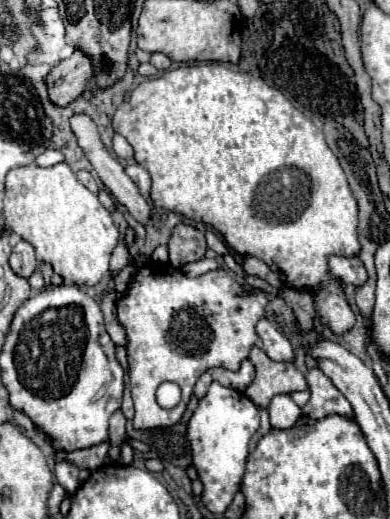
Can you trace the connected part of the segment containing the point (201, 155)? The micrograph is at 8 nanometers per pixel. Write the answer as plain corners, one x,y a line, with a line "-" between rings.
195,62
182,65
179,69
173,69
173,71
167,71
159,79
147,79
147,81
143,81
141,85
135,87
135,91
129,97
129,101
127,103
121,103
117,107
117,111
113,115
113,129
115,129
115,133
121,133
133,145
133,149
135,149
135,161
149,171
149,175
153,179
151,201
153,201
155,207
163,207
167,211
175,211
175,213
187,215
193,221
203,221
207,225
213,225
225,237
225,241
229,243
229,247
233,251
237,251
239,255
251,255
251,257
261,259
263,263
269,265
269,269
287,287
315,293
313,295
313,301
315,301
317,319
323,325
327,325
335,335
343,335
343,333
347,333
347,331
353,329
355,315
353,315
351,305
345,299
341,279
331,279
327,259
331,255
355,257
359,253
359,249
361,249
359,229
357,229
359,227
359,221
357,221
357,201
355,201
355,197
353,197
353,193
351,193
351,189
347,185
347,177
343,173
343,167
341,167
339,159
333,155
333,151
329,149
329,145
325,143
323,133
313,125
311,119
307,119
299,109
295,109
291,101
279,89
269,87
258,72
243,72
236,70
233,66
228,67
227,64
231,63

